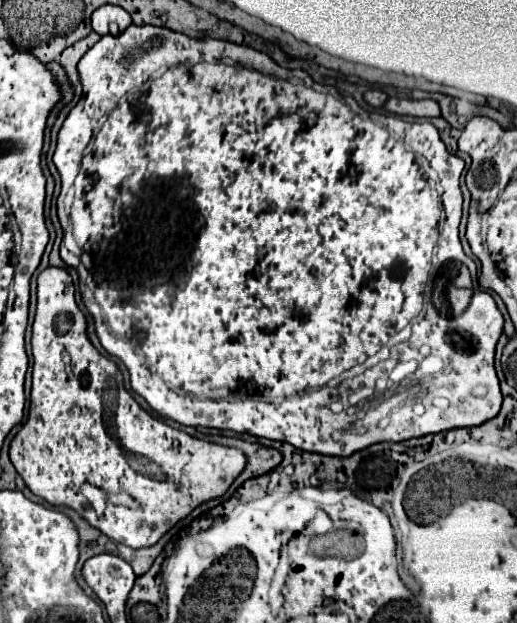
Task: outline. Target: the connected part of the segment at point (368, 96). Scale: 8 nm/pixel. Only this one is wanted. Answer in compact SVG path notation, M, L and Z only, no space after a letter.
M369 89L369 91L363 95L363 99L365 99L369 105L373 105L373 107L383 107L383 103L387 101L387 95L385 95L383 91L379 91L379 89Z

